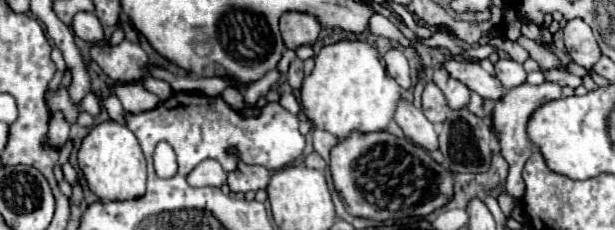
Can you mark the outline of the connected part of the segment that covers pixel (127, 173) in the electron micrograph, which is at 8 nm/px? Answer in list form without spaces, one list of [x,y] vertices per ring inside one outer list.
[[[107,120],[99,126],[93,126],[83,138],[77,152],[79,168],[85,176],[89,190],[101,200],[131,200],[145,194],[145,156],[135,134],[121,122]]]

